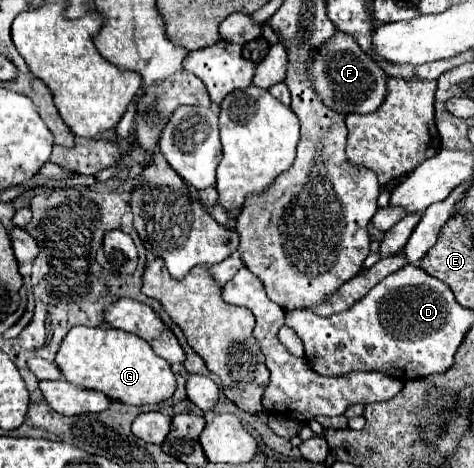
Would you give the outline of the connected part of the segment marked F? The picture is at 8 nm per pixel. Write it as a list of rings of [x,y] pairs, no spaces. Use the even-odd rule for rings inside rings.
[[[336,30],[336,34],[310,56],[306,74],[310,78],[310,86],[316,90],[316,94],[320,94],[324,106],[344,116],[376,112],[386,98],[386,72],[360,50],[350,34],[340,34],[340,30]]]

